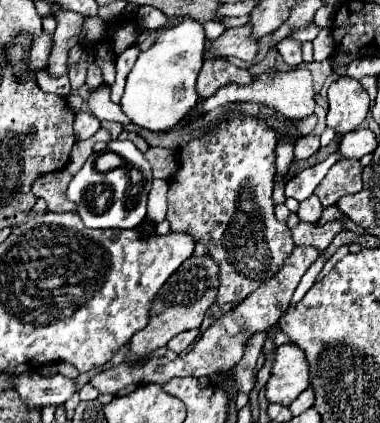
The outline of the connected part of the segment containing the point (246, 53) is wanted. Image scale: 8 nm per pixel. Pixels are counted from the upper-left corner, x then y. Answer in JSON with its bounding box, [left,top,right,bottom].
[204,26,258,62]

